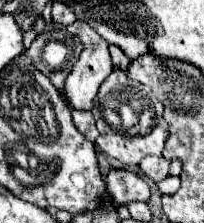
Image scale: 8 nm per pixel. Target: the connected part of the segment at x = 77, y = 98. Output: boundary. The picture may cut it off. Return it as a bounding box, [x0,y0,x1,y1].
[66,20,114,110]

